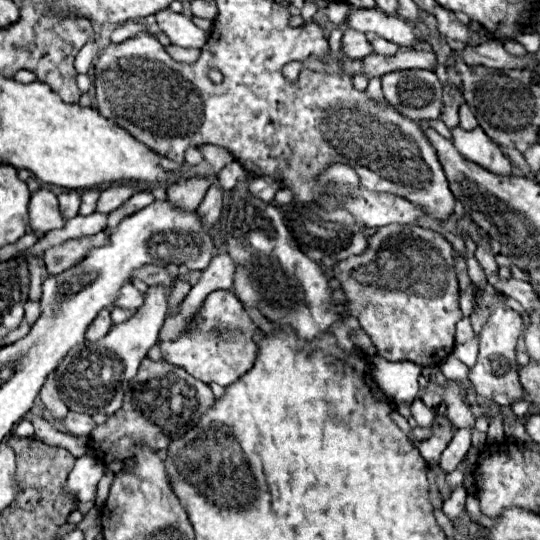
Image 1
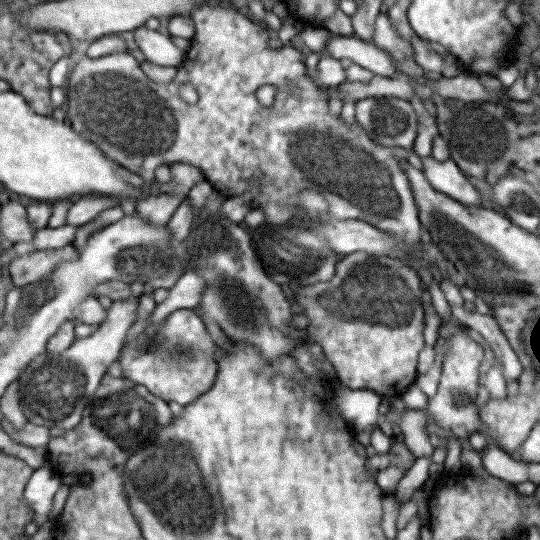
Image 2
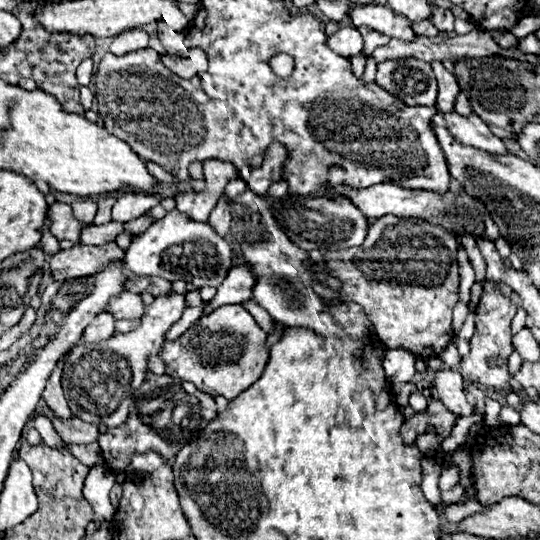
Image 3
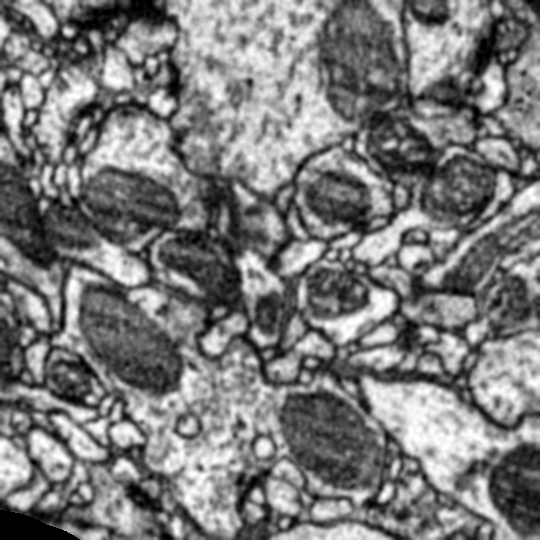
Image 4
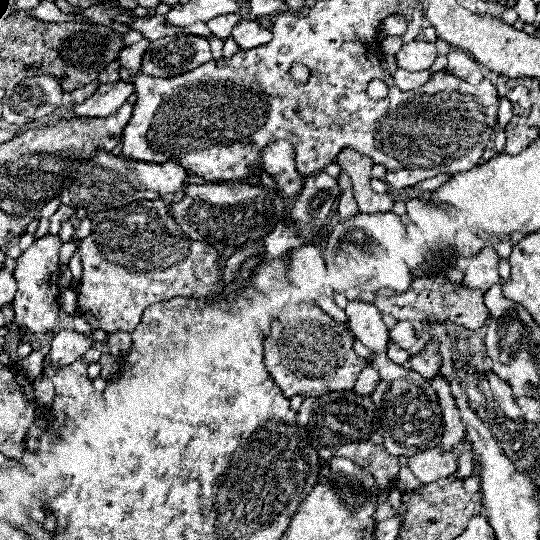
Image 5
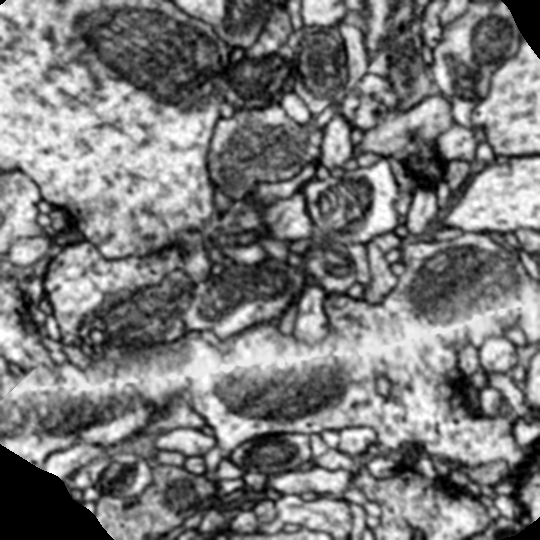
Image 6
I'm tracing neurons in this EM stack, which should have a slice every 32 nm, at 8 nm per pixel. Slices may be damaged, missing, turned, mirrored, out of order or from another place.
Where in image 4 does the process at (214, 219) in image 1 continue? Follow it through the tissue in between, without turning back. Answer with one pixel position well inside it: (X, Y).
(295, 328)

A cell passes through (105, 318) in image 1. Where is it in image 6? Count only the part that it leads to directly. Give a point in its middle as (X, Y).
(376, 87)

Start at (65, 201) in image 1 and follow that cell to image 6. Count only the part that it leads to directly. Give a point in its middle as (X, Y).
(456, 170)

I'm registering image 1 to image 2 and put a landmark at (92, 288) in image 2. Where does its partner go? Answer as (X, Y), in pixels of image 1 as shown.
(127, 273)

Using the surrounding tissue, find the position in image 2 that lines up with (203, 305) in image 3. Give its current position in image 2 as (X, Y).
(156, 308)

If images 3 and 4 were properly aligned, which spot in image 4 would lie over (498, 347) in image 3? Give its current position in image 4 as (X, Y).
(57, 99)

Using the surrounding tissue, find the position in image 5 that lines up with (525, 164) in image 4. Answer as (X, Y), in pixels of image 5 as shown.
(458, 469)

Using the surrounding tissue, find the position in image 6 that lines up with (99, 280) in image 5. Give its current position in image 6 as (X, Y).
(71, 300)

